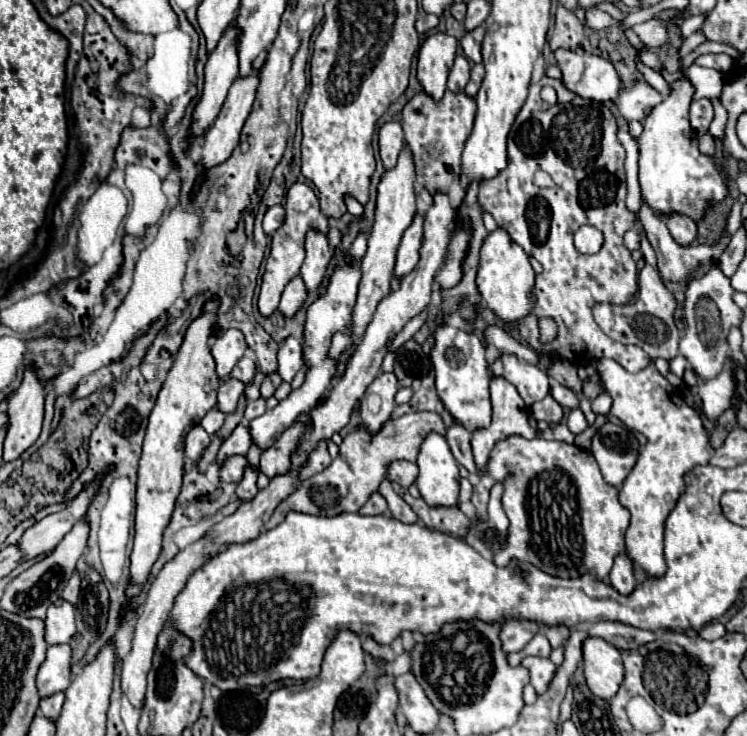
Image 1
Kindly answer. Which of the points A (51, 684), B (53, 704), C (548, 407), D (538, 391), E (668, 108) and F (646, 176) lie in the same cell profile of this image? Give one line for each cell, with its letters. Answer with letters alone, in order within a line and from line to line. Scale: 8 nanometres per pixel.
A
B
C
D
E F

